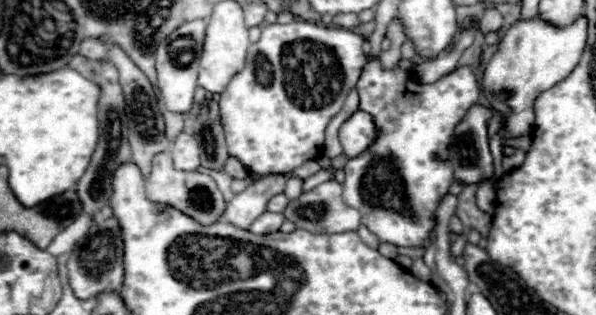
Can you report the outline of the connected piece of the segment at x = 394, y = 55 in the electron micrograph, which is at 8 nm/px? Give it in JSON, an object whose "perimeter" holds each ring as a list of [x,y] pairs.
{"perimeter":[[[390,47],[388,51],[384,51],[384,53],[380,53],[380,63],[382,63],[382,67],[384,69],[392,69],[400,59],[402,59],[402,55],[400,55],[400,49],[394,49],[394,47]]]}

